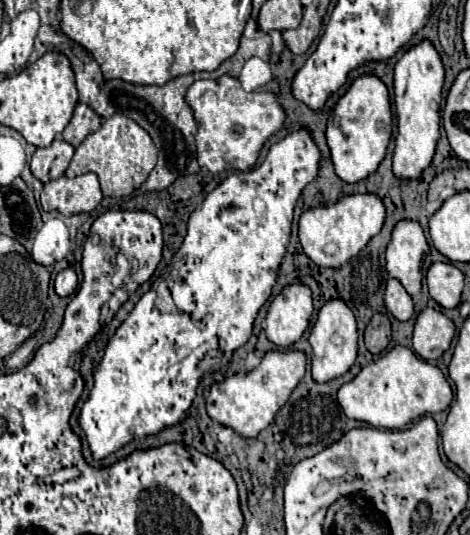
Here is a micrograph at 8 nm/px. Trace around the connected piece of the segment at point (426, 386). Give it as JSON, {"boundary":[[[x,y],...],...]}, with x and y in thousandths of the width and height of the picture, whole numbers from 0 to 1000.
{"boundary":[[[838,647],[821,665],[770,688],[753,710],[719,725],[719,755],[740,781],[821,804],[851,804],[889,778],[940,770],[957,751],[962,725],[940,692],[860,647]]]}

